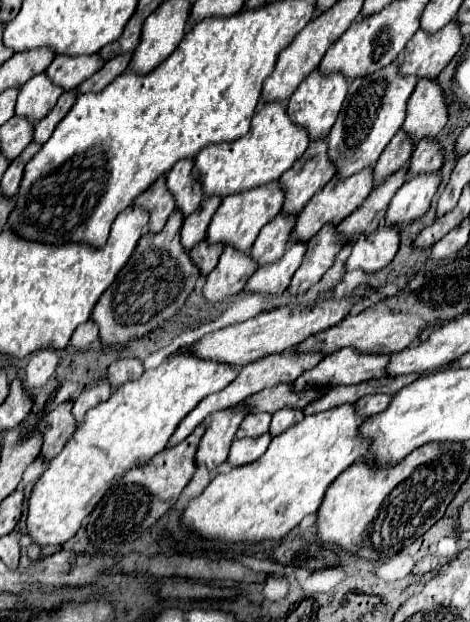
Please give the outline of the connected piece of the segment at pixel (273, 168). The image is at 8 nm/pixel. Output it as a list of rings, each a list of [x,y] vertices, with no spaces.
[[[268,102],[252,118],[250,132],[234,142],[210,144],[194,160],[194,178],[200,178],[206,196],[230,196],[254,186],[278,180],[308,148],[310,136],[304,126],[294,124],[286,114],[286,102]]]

